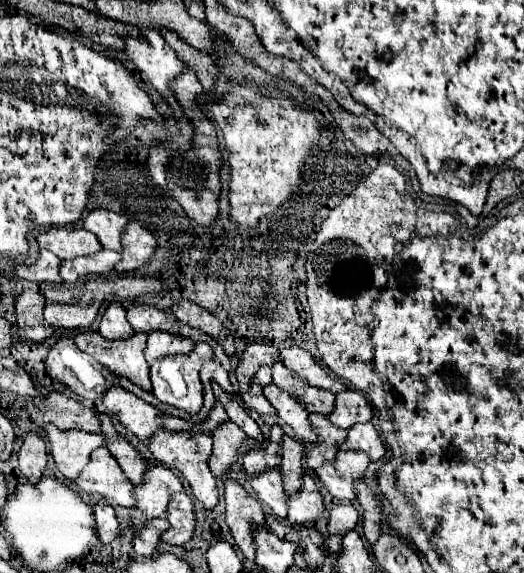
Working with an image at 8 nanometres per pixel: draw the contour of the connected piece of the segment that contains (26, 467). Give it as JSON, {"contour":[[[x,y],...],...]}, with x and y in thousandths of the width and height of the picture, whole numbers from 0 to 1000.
{"contour":[[[53,754],[34,789],[38,824],[65,845],[80,834],[88,806],[92,806],[92,796],[88,796],[88,775],[80,761],[73,754]]]}

